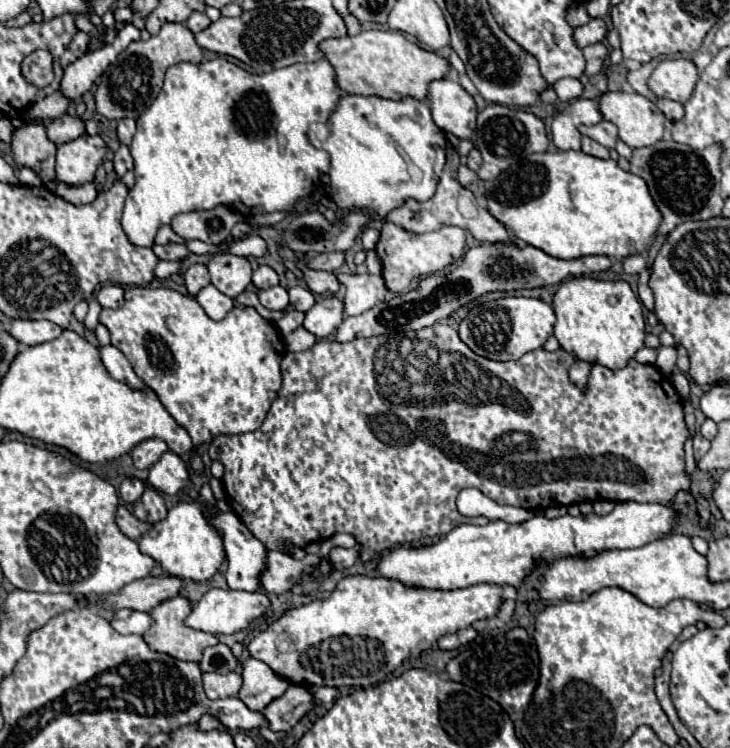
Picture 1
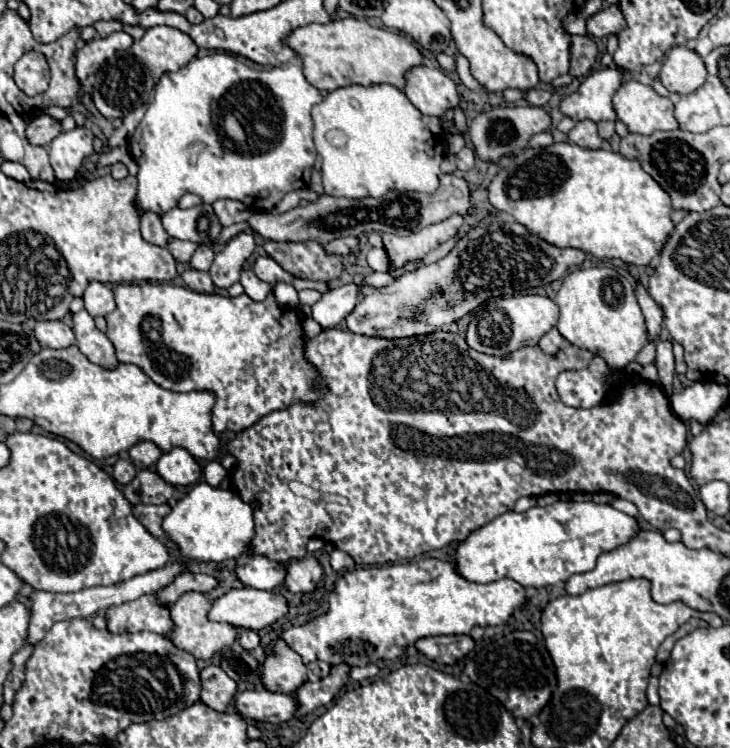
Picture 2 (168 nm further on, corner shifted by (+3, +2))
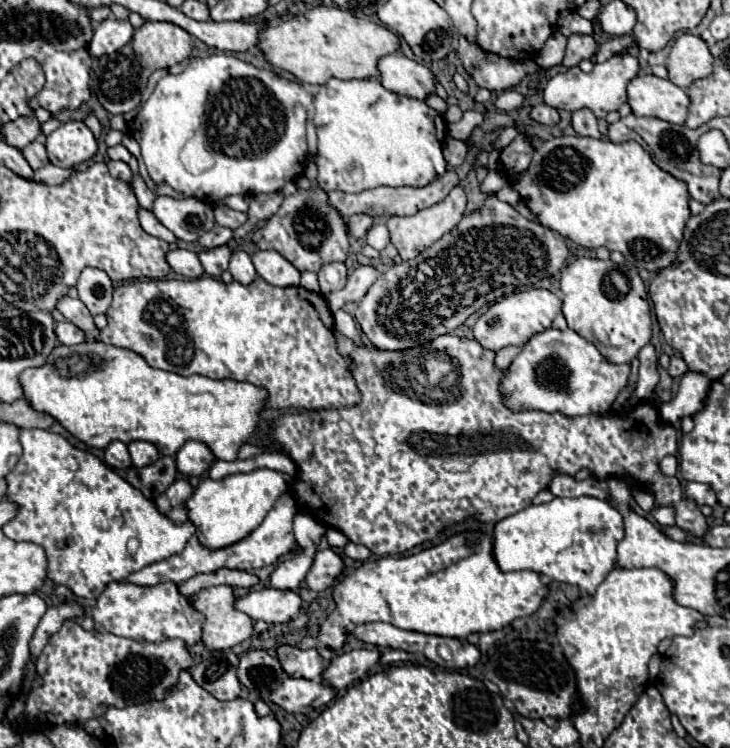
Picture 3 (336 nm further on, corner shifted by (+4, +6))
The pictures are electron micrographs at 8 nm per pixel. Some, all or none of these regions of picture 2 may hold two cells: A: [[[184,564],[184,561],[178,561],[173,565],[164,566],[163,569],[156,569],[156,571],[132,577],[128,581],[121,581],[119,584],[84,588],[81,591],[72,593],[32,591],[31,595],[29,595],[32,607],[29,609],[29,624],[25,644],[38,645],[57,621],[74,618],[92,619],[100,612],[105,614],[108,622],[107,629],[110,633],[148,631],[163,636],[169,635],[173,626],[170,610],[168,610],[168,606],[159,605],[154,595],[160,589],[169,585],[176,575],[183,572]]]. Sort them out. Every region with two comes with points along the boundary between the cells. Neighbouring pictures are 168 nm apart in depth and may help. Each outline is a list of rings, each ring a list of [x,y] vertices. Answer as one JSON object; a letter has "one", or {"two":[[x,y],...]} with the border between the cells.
{"A":{"two":[[153,595],[150,593],[143,594],[137,598],[112,605],[103,612]]}}

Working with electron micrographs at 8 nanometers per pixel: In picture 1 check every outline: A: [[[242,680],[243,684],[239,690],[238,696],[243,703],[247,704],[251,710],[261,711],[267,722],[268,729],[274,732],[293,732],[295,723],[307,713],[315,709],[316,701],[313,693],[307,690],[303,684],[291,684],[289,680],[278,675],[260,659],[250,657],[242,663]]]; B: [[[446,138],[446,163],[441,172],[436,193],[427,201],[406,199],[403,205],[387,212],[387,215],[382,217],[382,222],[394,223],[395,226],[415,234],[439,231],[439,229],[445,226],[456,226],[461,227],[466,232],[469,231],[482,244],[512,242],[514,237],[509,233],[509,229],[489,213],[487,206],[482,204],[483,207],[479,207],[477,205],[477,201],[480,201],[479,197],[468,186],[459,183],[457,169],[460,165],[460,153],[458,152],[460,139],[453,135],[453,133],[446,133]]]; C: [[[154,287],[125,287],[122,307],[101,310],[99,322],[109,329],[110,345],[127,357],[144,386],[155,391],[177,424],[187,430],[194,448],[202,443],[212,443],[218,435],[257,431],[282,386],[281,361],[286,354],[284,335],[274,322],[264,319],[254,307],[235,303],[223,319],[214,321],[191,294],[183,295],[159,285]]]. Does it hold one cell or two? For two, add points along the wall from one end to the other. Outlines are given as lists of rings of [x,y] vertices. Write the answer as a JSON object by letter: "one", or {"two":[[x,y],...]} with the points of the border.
{"A":{"two":[[291,684],[276,698],[261,711]]},"B":"one","C":"one"}

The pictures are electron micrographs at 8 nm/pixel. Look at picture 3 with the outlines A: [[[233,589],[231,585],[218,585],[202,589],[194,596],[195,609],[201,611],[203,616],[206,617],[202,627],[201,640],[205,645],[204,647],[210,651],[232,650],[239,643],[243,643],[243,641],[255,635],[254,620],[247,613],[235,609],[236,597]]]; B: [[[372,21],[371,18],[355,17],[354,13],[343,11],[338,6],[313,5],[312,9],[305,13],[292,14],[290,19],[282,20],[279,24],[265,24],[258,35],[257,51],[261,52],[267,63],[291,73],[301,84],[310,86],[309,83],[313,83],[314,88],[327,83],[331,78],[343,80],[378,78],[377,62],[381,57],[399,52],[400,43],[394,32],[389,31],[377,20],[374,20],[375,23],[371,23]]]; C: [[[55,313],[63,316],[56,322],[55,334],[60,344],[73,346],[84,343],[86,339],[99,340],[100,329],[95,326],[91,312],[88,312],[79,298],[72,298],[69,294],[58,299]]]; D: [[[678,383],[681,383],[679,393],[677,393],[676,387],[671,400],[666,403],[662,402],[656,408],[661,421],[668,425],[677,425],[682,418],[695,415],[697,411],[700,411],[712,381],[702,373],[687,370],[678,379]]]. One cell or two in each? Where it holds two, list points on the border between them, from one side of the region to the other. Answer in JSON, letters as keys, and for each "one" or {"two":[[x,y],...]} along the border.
{"A":"one","B":"one","C":{"two":[[61,319],[74,322],[89,337]]},"D":"one"}

